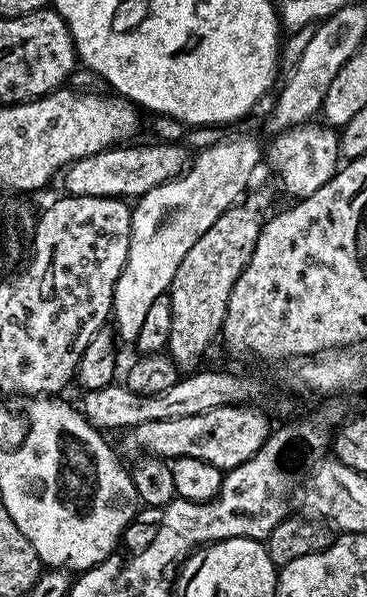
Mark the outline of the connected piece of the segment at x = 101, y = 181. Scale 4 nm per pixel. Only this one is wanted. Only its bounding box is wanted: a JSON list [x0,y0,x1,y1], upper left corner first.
[62,143,187,201]

